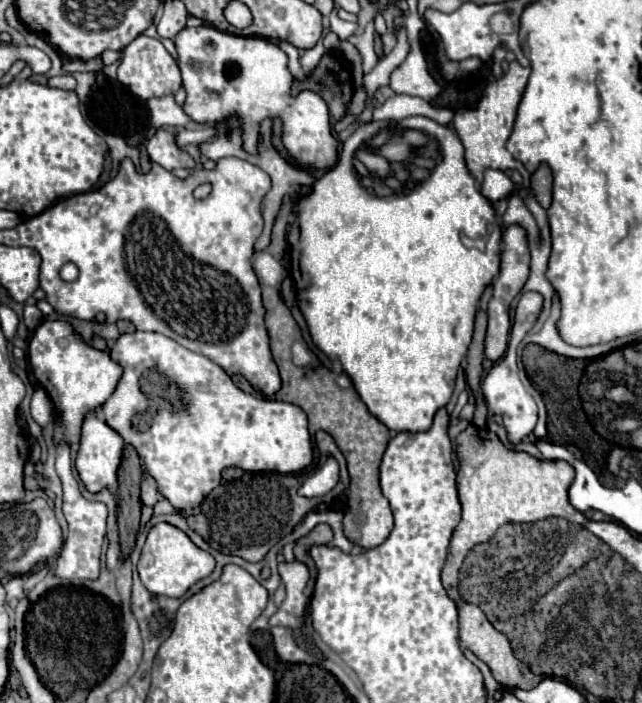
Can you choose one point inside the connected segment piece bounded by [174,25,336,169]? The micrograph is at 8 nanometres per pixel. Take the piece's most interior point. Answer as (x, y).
(225, 76)

